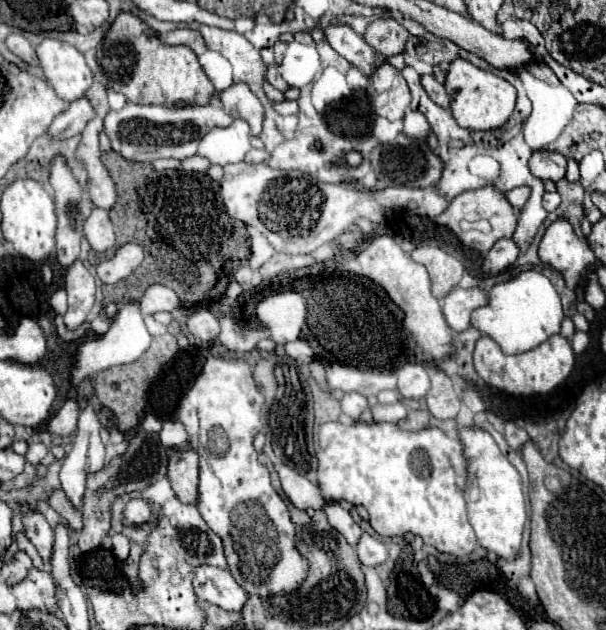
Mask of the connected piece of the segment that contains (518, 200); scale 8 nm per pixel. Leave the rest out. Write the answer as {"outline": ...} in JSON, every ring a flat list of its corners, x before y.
{"outline":[[521,185,521,187,511,189,511,191,507,193,507,197,509,197,509,203,511,203,515,209,521,209,521,207,525,205,525,201,529,199,529,193,531,193,531,189,529,189,527,185]]}

